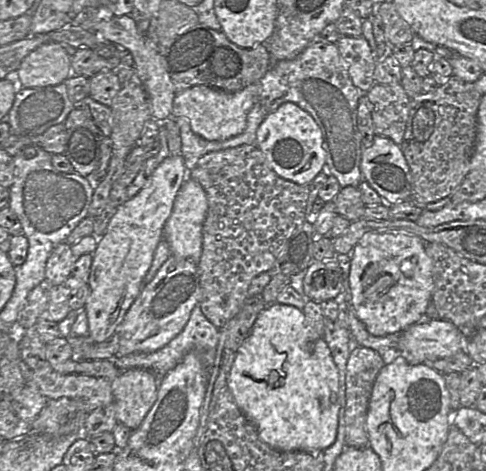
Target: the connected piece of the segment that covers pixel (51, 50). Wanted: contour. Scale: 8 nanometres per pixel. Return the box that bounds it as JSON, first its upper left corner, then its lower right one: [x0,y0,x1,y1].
[11,42,72,88]

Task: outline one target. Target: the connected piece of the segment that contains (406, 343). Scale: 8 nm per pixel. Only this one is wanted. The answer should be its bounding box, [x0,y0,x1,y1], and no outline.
[396,320,466,365]

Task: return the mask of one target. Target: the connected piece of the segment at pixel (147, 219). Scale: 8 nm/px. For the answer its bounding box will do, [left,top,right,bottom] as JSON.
[84,155,188,342]

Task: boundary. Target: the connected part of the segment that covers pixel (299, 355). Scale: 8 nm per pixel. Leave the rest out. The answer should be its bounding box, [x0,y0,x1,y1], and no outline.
[227,304,339,452]

